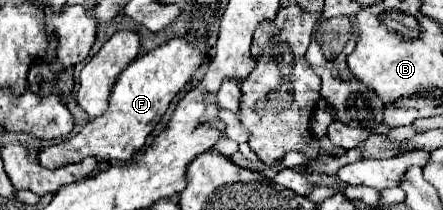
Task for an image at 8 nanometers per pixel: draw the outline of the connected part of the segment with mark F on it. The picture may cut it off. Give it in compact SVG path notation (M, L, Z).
M171 39L165 45L137 57L119 75L111 91L107 113L99 119L91 119L75 137L67 139L65 143L55 143L43 149L39 153L39 163L45 169L59 169L63 165L79 163L85 157L95 157L103 161L131 161L133 155L145 145L147 135L155 129L159 119L169 109L173 97L195 75L201 61L203 55L185 39Z

